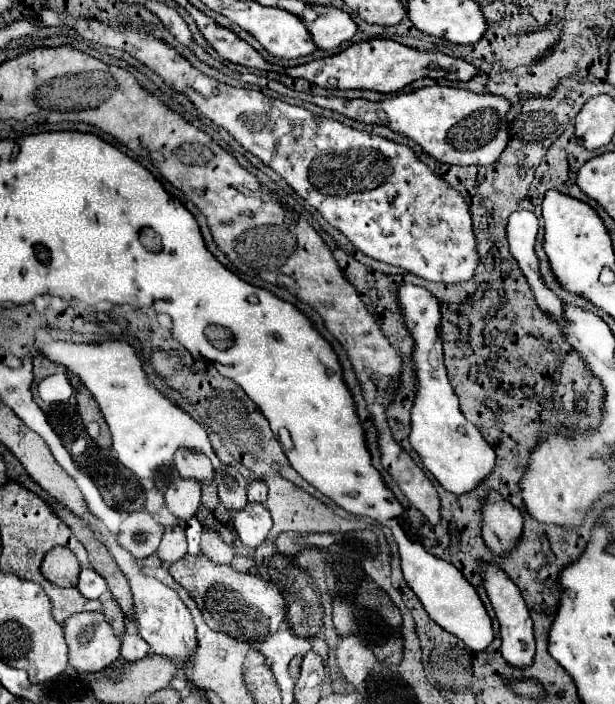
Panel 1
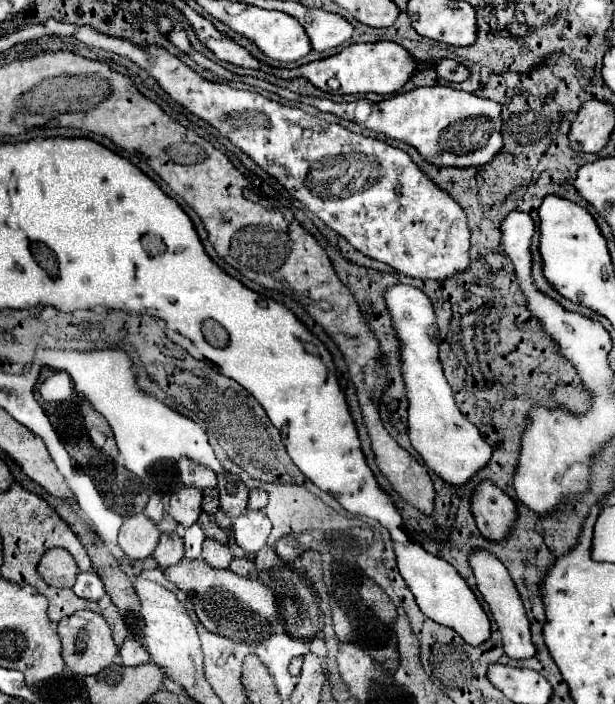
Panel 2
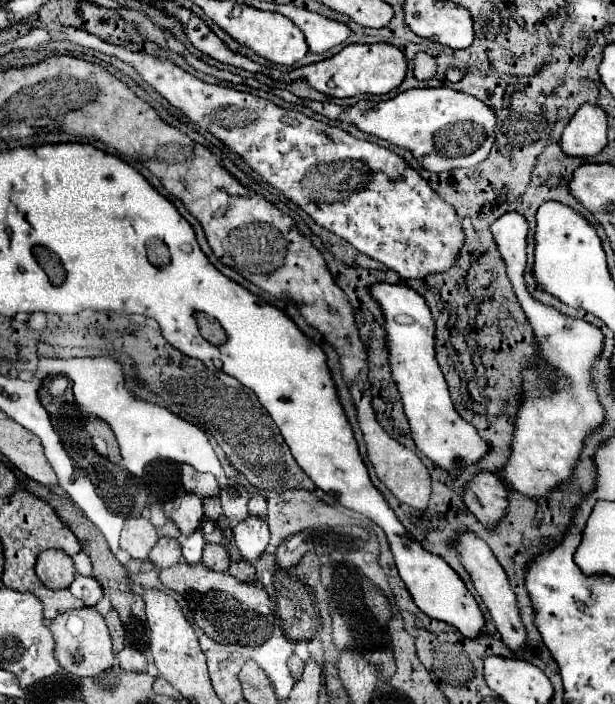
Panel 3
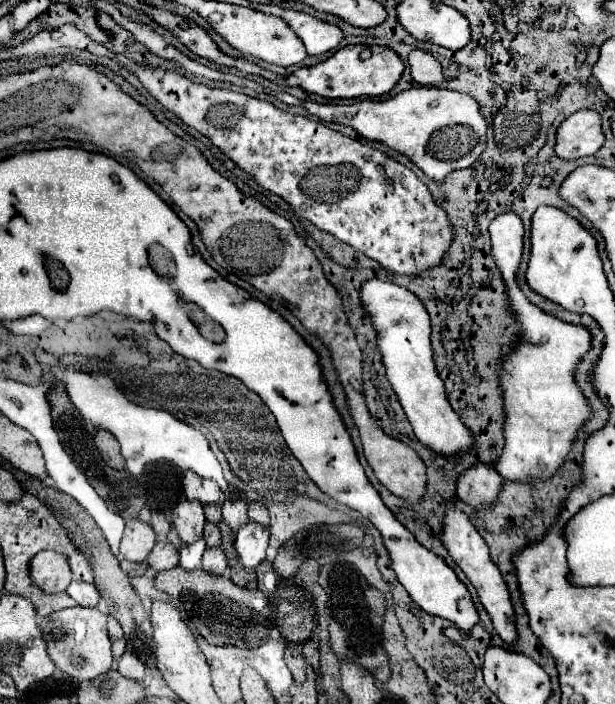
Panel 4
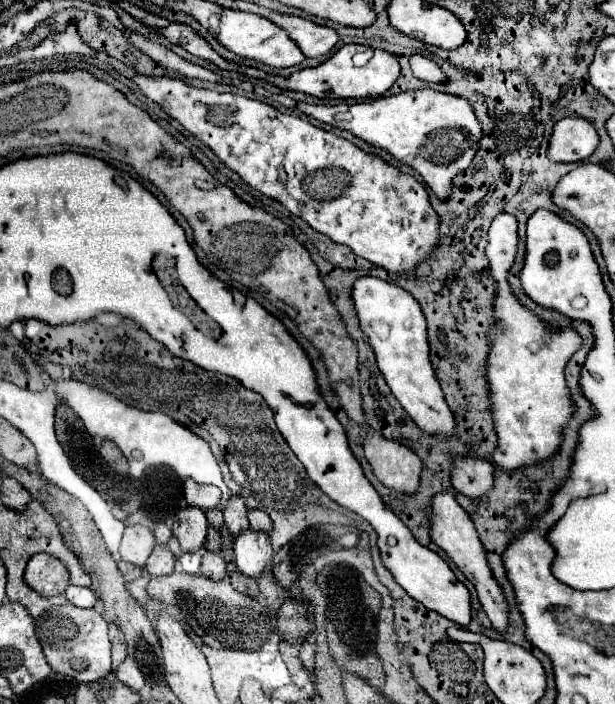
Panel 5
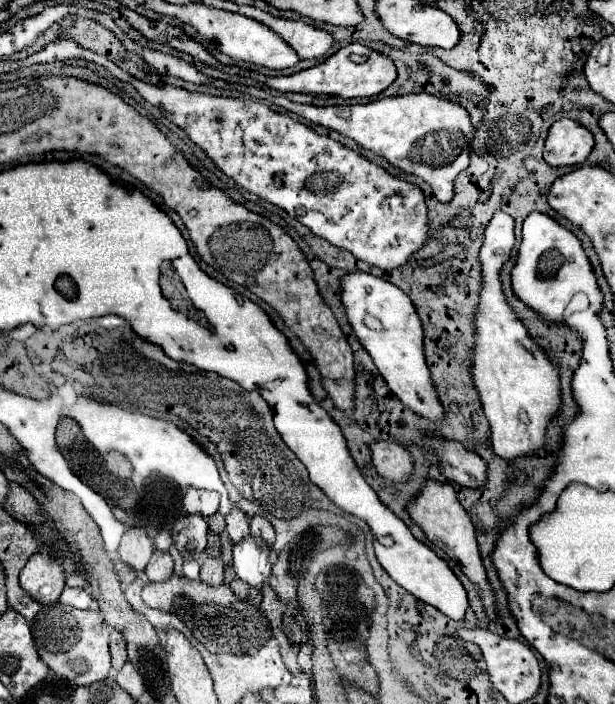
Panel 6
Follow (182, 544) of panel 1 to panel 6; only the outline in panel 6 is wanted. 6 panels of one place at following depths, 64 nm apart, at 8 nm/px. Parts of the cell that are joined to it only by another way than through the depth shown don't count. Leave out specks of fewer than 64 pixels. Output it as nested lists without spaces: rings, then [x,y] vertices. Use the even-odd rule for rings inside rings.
[[[156,550],[146,566],[146,576],[150,582],[162,582],[162,580],[168,580],[174,572],[174,562],[170,558],[168,552],[160,552]]]

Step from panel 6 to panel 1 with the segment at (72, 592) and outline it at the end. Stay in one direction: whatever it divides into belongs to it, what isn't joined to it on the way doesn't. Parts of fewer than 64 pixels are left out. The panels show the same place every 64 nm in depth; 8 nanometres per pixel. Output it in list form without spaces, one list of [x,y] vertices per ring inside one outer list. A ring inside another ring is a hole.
[[[88,568],[80,572],[80,580],[76,586],[86,598],[100,598],[100,594],[106,590],[106,582],[100,574],[96,574],[96,570]]]

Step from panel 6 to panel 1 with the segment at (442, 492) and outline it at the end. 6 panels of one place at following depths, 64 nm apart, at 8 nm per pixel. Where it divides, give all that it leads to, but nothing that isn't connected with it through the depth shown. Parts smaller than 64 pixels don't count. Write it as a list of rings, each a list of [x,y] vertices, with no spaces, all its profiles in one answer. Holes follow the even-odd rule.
[[[488,568],[484,572],[484,586],[488,592],[488,598],[492,602],[492,608],[496,612],[496,618],[500,622],[500,636],[502,636],[502,658],[512,666],[512,668],[526,668],[532,666],[534,660],[534,630],[532,630],[532,618],[530,612],[524,604],[524,598],[520,596],[520,590],[508,576],[504,576],[502,568]]]

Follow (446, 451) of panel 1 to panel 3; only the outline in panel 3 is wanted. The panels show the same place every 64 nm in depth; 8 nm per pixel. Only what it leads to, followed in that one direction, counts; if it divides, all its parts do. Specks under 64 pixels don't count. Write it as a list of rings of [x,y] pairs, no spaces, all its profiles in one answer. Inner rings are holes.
[[[386,282],[372,286],[372,298],[376,298],[384,310],[392,378],[398,384],[416,448],[446,472],[456,472],[480,462],[488,452],[488,444],[480,440],[476,428],[456,412],[450,400],[448,384],[436,362],[436,324],[426,300],[406,284]]]

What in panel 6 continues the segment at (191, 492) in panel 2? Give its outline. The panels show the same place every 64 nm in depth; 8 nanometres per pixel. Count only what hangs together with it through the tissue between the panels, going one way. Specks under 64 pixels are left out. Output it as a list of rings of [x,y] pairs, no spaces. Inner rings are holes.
[[[186,514],[184,518],[178,518],[172,528],[174,542],[184,558],[200,558],[206,550],[206,534],[208,526],[204,516],[200,514]]]

